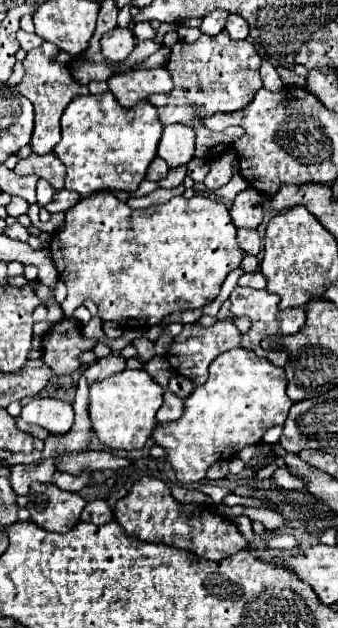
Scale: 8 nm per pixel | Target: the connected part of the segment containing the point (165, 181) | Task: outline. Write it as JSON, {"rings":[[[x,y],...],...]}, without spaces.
{"rings":[[[181,165],[179,169],[171,169],[171,171],[167,173],[167,177],[163,177],[157,185],[159,185],[159,187],[163,187],[163,189],[177,187],[177,185],[181,185],[181,183],[183,183],[185,175],[187,175],[187,167],[185,167],[185,165]]]}

